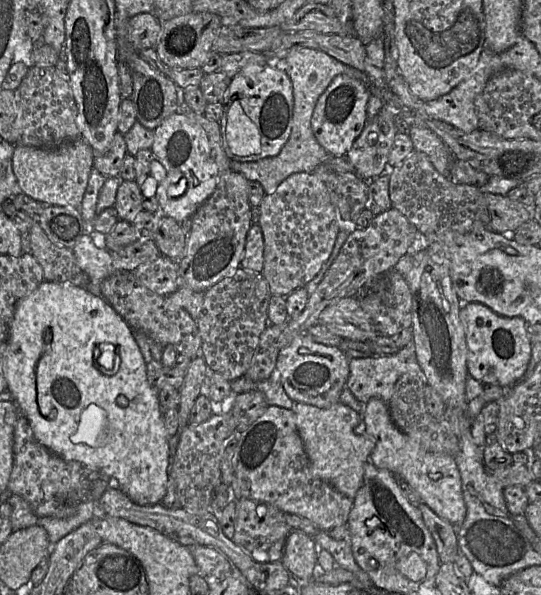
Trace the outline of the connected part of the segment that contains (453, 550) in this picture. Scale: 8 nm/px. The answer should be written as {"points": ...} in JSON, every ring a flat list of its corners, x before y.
{"points":[[424,503,417,504,417,507,435,542,440,562,442,564,454,564,456,557,460,553,456,528,440,518]]}

